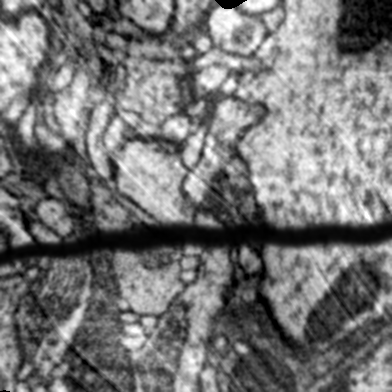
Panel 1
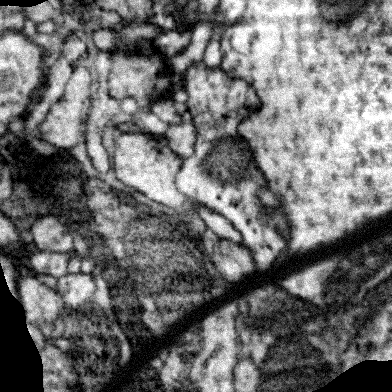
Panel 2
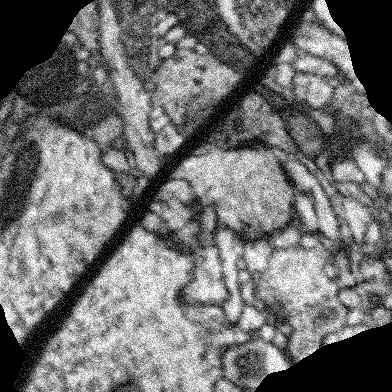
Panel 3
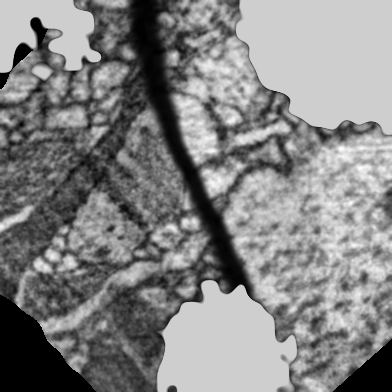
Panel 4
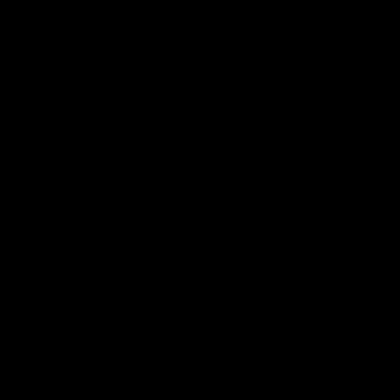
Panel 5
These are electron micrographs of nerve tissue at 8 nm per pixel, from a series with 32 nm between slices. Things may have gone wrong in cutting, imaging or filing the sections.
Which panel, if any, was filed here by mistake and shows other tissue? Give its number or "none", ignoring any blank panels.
none

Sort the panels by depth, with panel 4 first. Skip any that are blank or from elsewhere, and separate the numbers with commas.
4, 3, 1, 2

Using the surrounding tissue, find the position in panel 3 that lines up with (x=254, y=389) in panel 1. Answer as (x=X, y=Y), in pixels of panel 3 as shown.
(x=52, y=69)

